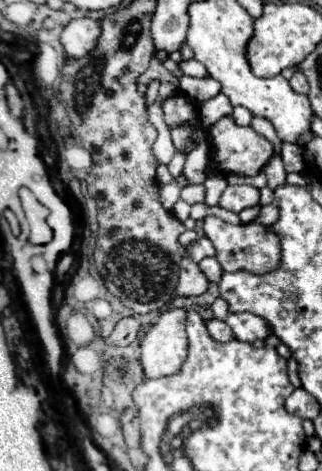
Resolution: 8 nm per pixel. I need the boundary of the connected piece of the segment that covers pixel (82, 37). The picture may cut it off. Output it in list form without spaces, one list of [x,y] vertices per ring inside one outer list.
[[[89,17],[71,19],[61,33],[61,43],[67,51],[67,57],[79,59],[85,57],[97,45],[99,35],[101,35],[101,27],[97,21]]]

